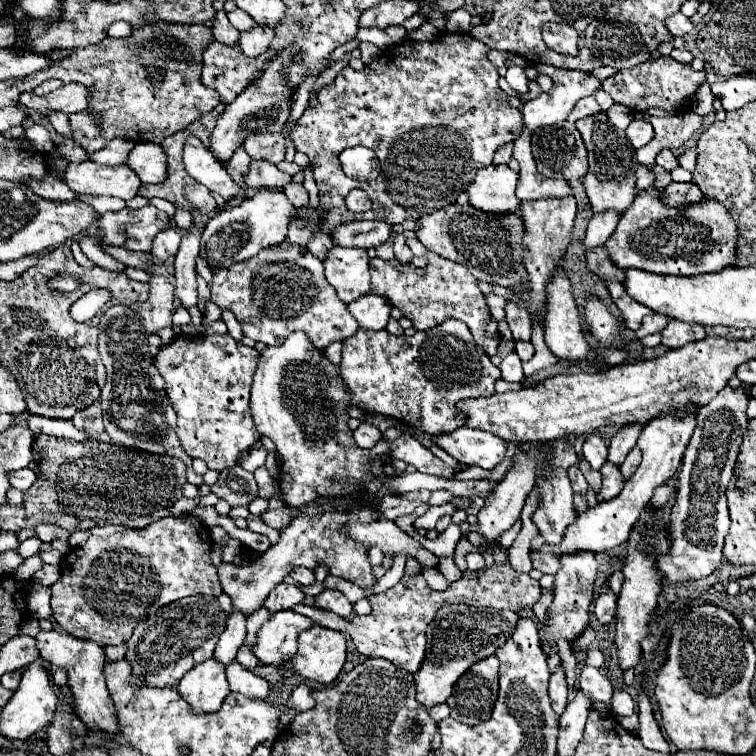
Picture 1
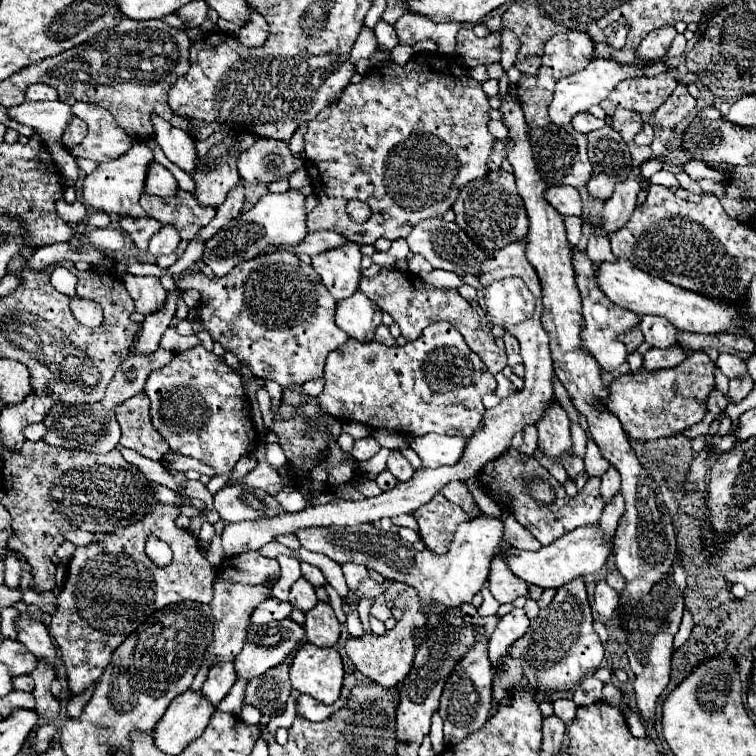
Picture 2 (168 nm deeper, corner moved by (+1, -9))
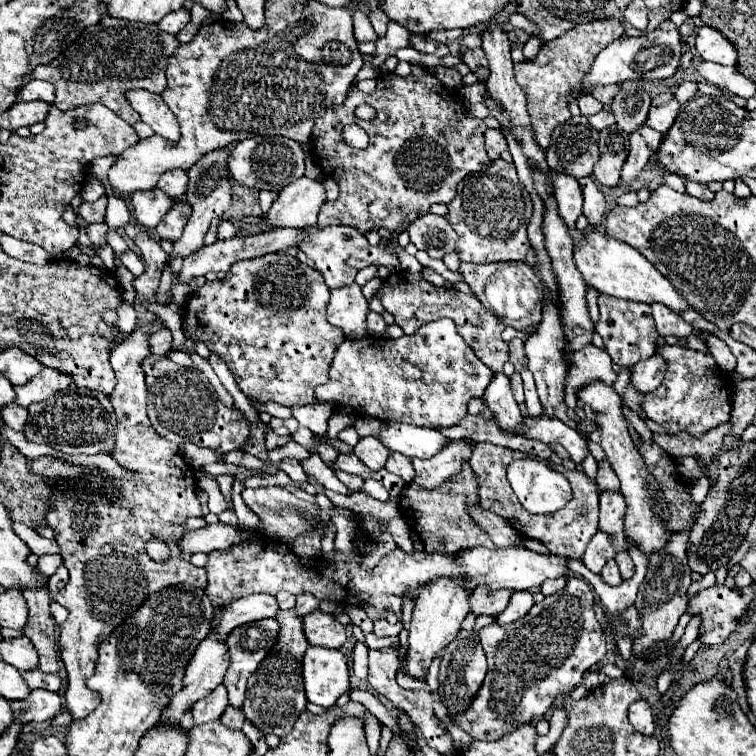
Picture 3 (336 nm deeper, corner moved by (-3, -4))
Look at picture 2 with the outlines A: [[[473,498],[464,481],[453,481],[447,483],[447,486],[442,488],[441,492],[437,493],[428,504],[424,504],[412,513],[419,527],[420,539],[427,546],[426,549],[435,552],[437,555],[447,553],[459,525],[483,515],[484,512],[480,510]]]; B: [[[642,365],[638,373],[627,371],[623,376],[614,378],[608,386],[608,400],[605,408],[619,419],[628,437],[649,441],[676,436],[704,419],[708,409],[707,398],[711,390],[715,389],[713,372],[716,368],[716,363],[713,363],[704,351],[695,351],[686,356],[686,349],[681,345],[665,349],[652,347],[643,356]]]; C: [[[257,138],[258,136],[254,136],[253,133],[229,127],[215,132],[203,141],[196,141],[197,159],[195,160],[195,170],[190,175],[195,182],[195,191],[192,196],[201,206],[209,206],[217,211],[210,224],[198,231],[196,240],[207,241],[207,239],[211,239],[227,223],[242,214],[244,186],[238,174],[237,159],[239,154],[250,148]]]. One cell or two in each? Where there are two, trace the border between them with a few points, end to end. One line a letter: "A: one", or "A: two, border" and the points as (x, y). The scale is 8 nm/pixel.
A: two, border (439, 493), (442, 493), (450, 501), (458, 505), (470, 518)
B: two, border (686, 356), (673, 367), (664, 367), (650, 372), (641, 370)
C: two, border (241, 182), (237, 183), (228, 192), (226, 198), (215, 208)

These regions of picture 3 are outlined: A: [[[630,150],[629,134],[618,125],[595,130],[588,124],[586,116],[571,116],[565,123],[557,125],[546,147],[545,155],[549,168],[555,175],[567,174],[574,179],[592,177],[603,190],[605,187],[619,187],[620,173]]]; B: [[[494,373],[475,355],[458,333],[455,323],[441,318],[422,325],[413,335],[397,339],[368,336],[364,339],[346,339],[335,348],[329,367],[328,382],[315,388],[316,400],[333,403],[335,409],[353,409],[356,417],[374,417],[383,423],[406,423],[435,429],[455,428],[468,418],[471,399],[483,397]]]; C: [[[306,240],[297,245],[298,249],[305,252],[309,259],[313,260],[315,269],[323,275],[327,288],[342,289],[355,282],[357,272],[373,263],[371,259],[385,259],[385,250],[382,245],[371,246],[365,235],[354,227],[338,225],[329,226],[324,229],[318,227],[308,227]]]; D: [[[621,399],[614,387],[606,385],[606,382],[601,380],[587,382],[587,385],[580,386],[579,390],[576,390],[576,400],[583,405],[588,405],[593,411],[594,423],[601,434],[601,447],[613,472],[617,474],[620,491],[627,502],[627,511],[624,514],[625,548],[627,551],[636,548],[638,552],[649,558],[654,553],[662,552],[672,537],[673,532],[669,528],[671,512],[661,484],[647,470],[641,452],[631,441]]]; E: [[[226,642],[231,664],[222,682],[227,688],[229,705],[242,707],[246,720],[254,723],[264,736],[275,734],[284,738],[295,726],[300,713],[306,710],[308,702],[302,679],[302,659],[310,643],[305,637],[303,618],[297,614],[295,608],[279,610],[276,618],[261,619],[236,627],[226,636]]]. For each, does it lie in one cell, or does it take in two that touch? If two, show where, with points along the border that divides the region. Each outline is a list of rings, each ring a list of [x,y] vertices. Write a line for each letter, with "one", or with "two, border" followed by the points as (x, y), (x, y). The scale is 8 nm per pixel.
A: two, border (598, 130), (596, 146), (599, 154), (592, 168), (592, 175)
B: one
C: one
D: one
E: two, border (276, 617), (276, 620), (281, 625), (277, 640), (257, 668), (248, 677), (242, 706)

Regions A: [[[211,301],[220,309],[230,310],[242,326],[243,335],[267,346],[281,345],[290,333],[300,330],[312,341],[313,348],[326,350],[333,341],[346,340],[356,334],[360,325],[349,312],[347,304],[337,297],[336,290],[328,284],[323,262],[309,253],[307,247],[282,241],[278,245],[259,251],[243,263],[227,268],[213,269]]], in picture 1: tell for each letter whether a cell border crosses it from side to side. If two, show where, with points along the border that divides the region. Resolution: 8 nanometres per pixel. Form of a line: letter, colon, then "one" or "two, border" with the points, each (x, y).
A: one

